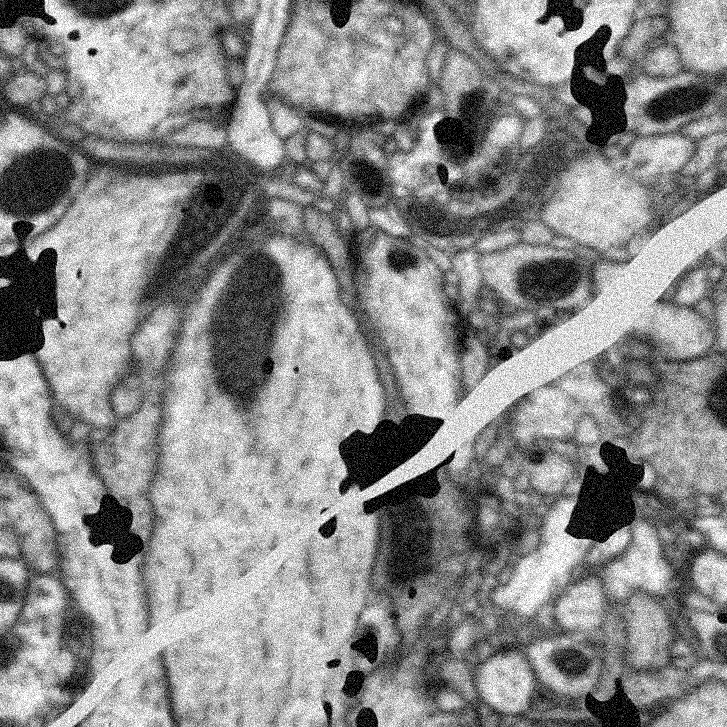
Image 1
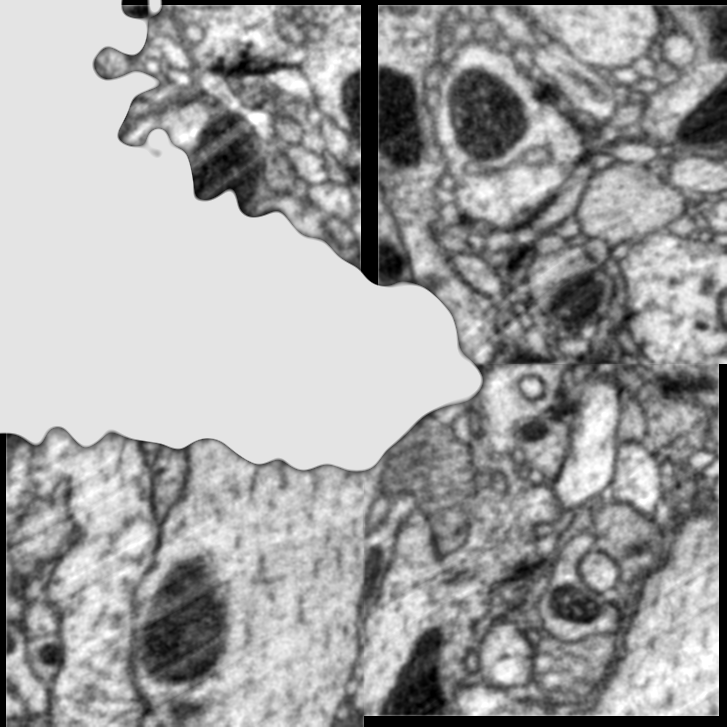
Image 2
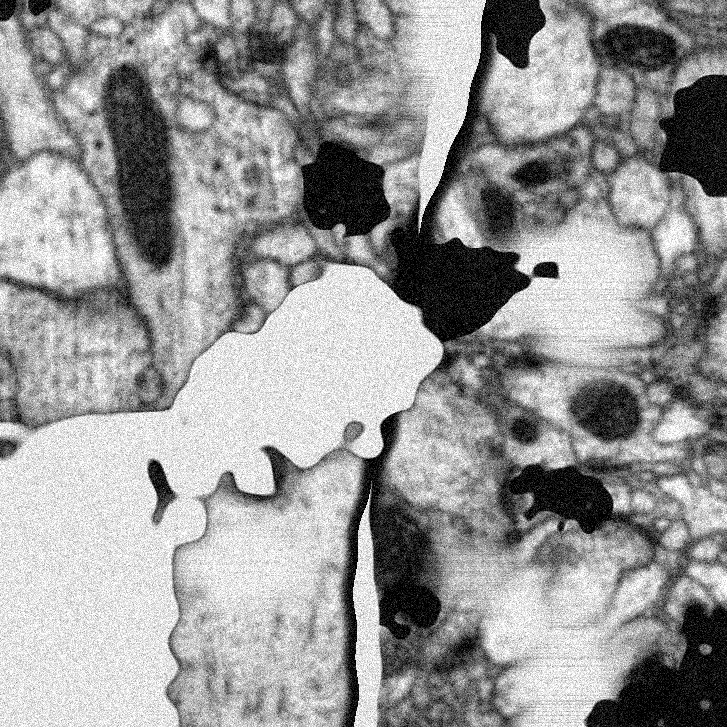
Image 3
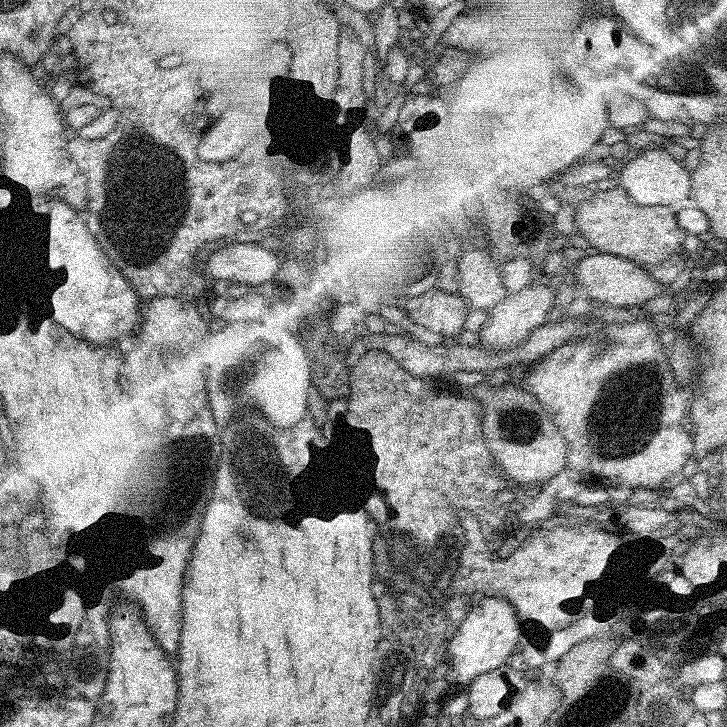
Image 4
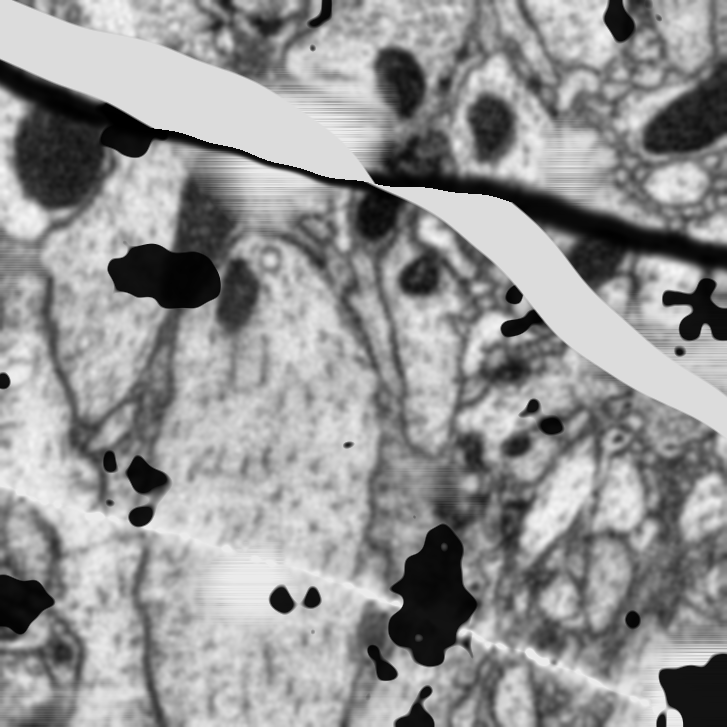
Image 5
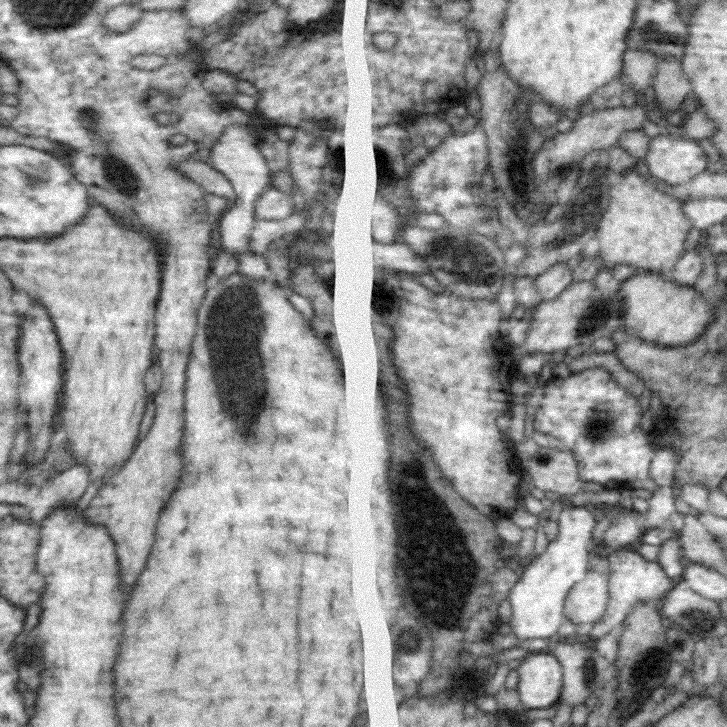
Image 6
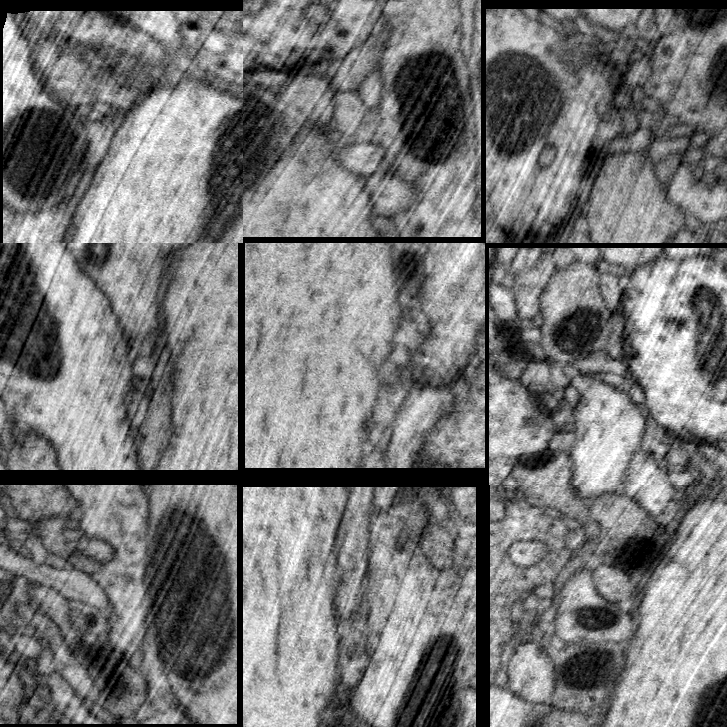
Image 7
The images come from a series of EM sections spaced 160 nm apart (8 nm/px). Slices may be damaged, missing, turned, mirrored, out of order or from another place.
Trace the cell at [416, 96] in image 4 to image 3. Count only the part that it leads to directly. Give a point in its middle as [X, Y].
[451, 208]

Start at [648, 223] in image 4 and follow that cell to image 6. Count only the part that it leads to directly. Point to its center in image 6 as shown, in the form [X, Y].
[645, 225]

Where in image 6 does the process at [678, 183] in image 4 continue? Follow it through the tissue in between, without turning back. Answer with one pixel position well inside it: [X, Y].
[670, 160]

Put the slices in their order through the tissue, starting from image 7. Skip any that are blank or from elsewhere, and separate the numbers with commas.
7, 2, 5, 1, 6, 3, 4

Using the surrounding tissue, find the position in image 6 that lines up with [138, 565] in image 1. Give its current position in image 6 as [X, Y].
[121, 583]

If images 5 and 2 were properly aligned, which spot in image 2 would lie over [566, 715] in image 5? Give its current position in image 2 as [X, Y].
[560, 674]

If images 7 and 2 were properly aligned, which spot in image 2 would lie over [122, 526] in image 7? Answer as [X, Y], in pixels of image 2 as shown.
[127, 542]

